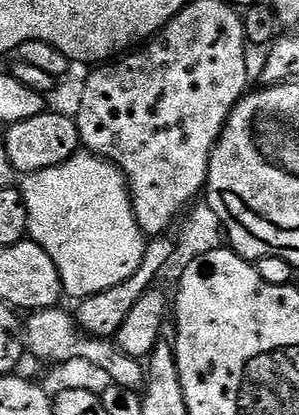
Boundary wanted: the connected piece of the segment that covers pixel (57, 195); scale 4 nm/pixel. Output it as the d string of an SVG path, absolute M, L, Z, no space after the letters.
M80 150L61 166L32 172L24 175L22 180L23 201L29 214L28 237L40 244L49 258L53 258L53 266L57 266L57 274L61 274L63 291L68 297L75 296L76 301L81 301L87 296L101 294L101 290L109 290L125 282L125 278L129 278L137 266L141 266L145 233L139 228L131 205L131 190L117 165L104 157Z

